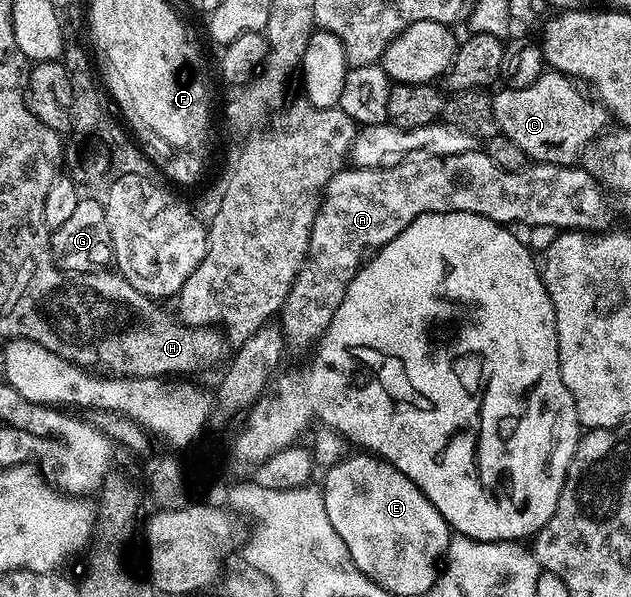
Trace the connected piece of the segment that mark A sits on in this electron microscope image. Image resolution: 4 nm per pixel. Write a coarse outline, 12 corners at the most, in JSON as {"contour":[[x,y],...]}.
{"contour":[[483,149],[332,177],[282,307],[319,339],[367,252],[418,216],[604,232],[587,168]]}

